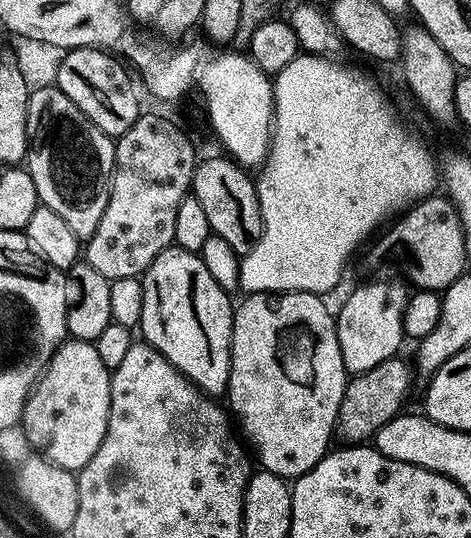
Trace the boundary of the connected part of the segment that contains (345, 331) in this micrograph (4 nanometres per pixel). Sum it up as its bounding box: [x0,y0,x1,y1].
[335,279,410,374]

